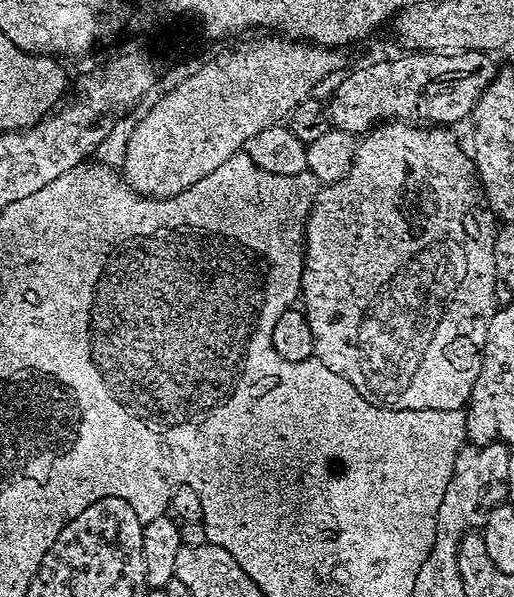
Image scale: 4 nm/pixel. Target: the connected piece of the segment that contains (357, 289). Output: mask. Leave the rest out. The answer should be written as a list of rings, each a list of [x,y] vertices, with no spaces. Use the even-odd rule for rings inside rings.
[[[399,120],[382,122],[379,126],[373,126],[367,134],[363,135],[363,137],[357,141],[356,155],[352,161],[350,172],[346,172],[346,176],[342,180],[325,185],[323,189],[317,193],[316,200],[312,203],[312,211],[308,213],[308,220],[304,223],[304,275],[300,281],[300,289],[302,291],[302,309],[308,316],[310,332],[314,336],[314,348],[316,349],[314,356],[319,362],[326,364],[326,368],[330,368],[330,372],[338,372],[338,376],[346,379],[366,401],[375,406],[382,406],[385,410],[464,410],[468,405],[468,397],[472,394],[474,380],[478,380],[480,360],[484,348],[484,341],[486,340],[488,325],[490,324],[493,314],[495,314],[498,309],[498,301],[496,302],[498,283],[496,280],[496,265],[494,264],[494,240],[496,239],[498,229],[498,219],[496,215],[488,209],[488,199],[484,196],[480,179],[476,173],[476,167],[473,159],[470,157],[469,151],[467,149],[464,151],[463,148],[456,143],[455,136],[448,130],[451,129],[445,128],[440,124],[413,124]]]

